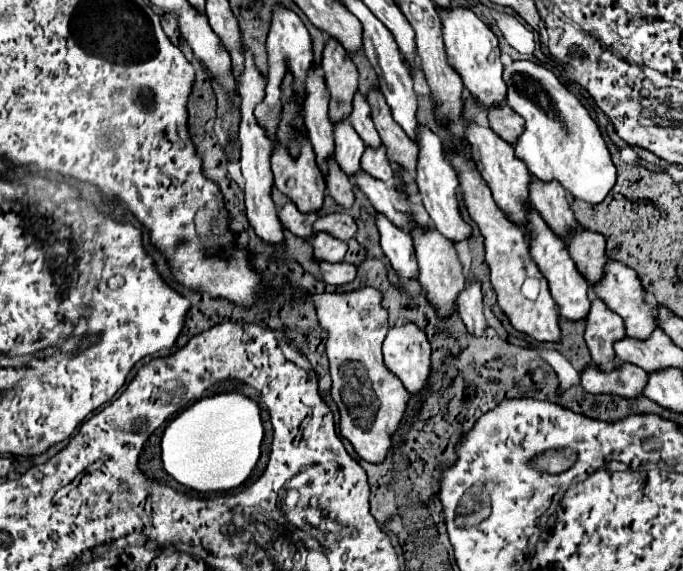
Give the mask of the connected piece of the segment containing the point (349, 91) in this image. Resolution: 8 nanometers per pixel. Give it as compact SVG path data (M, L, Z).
M329 38L329 42L325 44L321 68L325 72L325 80L331 92L331 122L347 118L351 114L353 94L357 92L357 68L345 48L335 38Z

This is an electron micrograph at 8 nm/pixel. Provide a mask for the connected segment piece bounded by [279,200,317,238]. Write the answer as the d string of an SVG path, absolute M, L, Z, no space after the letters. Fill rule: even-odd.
M291 200L283 206L283 210L279 212L279 220L283 222L283 226L287 230L291 230L295 236L301 238L309 238L313 234L313 222L315 222L315 214L313 212L299 212L295 204L291 204Z

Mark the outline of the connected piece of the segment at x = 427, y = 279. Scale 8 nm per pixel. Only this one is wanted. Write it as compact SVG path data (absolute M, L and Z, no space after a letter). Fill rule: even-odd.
M413 224L411 236L415 240L415 252L417 252L417 262L419 262L419 282L421 282L423 290L427 292L427 298L431 298L433 306L437 310L441 310L445 316L449 316L457 308L455 296L459 294L459 288L463 288L463 284L465 284L463 268L461 268L461 262L455 254L453 242L447 240L433 226L431 228L421 228L421 226Z

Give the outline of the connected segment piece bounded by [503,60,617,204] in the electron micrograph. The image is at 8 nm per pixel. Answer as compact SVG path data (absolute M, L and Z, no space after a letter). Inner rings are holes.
M513 60L503 70L503 76L507 82L507 106L525 120L525 130L515 142L515 154L527 164L535 178L557 180L573 198L599 204L613 188L617 172L607 144L589 112L553 72L537 62Z

